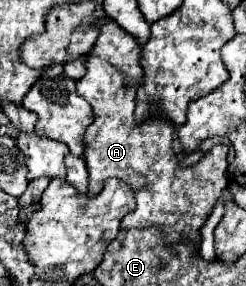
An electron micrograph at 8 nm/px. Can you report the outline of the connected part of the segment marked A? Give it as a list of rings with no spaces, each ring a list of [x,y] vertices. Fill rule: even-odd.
[[[106,18],[100,20],[100,36],[94,44],[94,48],[86,56],[86,76],[78,80],[76,88],[82,98],[88,100],[88,104],[94,110],[94,122],[88,126],[86,136],[84,136],[84,160],[86,168],[90,172],[90,188],[88,194],[96,196],[108,178],[118,178],[124,180],[126,184],[132,186],[134,198],[136,198],[136,208],[130,211],[122,220],[122,230],[128,228],[150,228],[158,226],[166,234],[166,246],[174,246],[182,242],[184,238],[200,244],[200,228],[212,214],[222,190],[228,186],[228,176],[226,176],[226,152],[228,148],[224,144],[214,146],[210,152],[204,154],[204,158],[190,168],[180,168],[178,160],[174,160],[174,150],[172,150],[172,140],[176,128],[170,122],[164,122],[162,118],[154,118],[142,124],[134,122],[134,108],[136,108],[136,88],[134,83],[138,83],[143,77],[143,70],[140,64],[140,55],[136,55],[136,40],[128,36],[116,22],[110,22]]]

